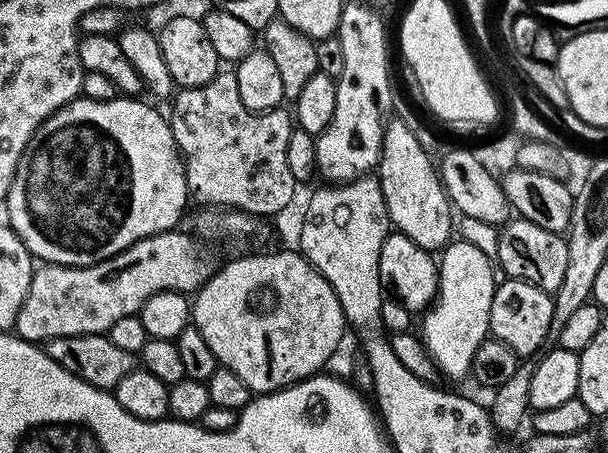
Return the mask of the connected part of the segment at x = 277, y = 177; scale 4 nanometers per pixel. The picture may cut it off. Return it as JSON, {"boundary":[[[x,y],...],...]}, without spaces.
{"boundary":[[[222,70],[207,85],[182,87],[172,96],[169,127],[185,161],[192,202],[209,209],[232,209],[270,217],[285,211],[299,187],[287,166],[287,141],[295,129],[285,109],[252,111],[239,97],[237,76]]]}

